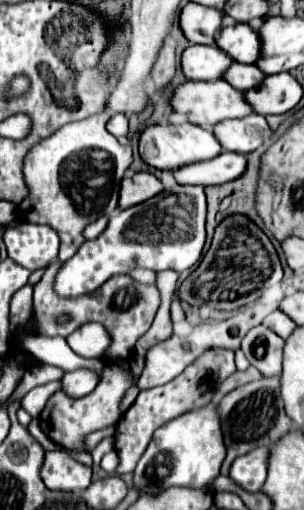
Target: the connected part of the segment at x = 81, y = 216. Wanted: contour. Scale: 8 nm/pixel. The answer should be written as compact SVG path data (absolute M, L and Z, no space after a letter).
M103 111L99 115L91 115L83 121L67 123L53 135L41 139L31 147L31 151L25 155L23 161L23 175L25 183L29 187L29 195L23 199L23 203L17 207L17 219L19 221L29 221L29 223L39 223L39 225L49 225L51 229L57 231L61 239L61 249L59 249L59 261L71 259L75 251L85 243L83 229L97 221L101 215L113 213L117 209L117 197L119 197L119 183L127 167L131 165L131 147L123 147L107 129L107 121L111 119L111 111Z

